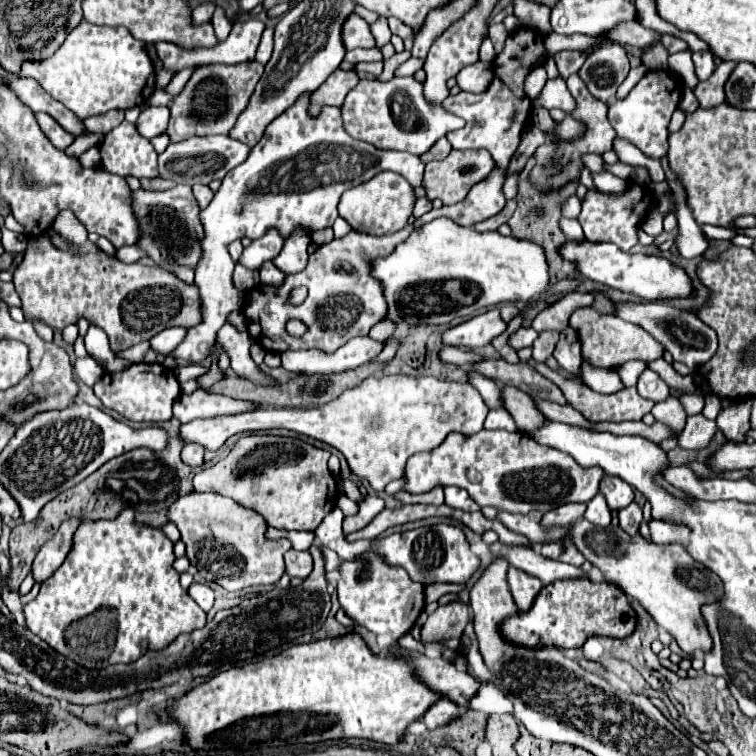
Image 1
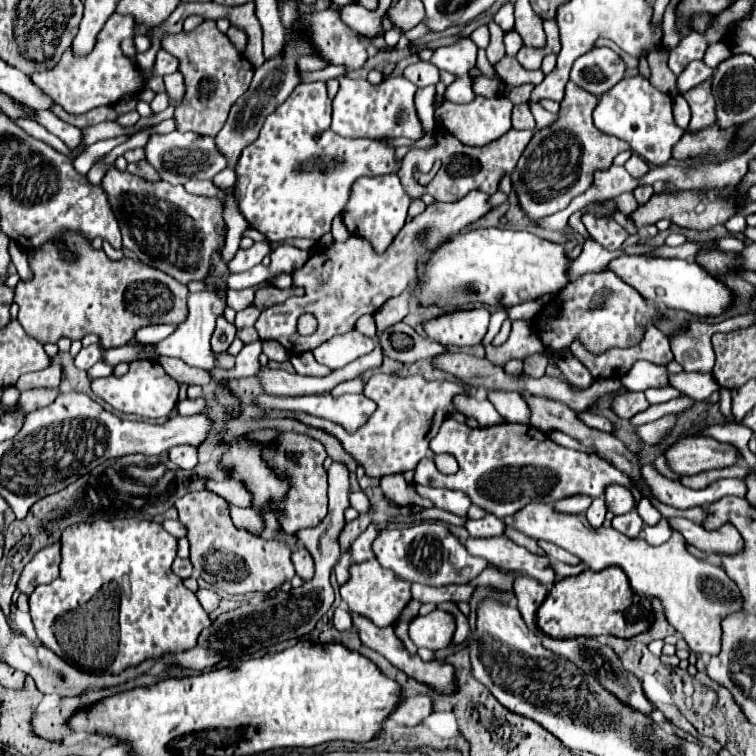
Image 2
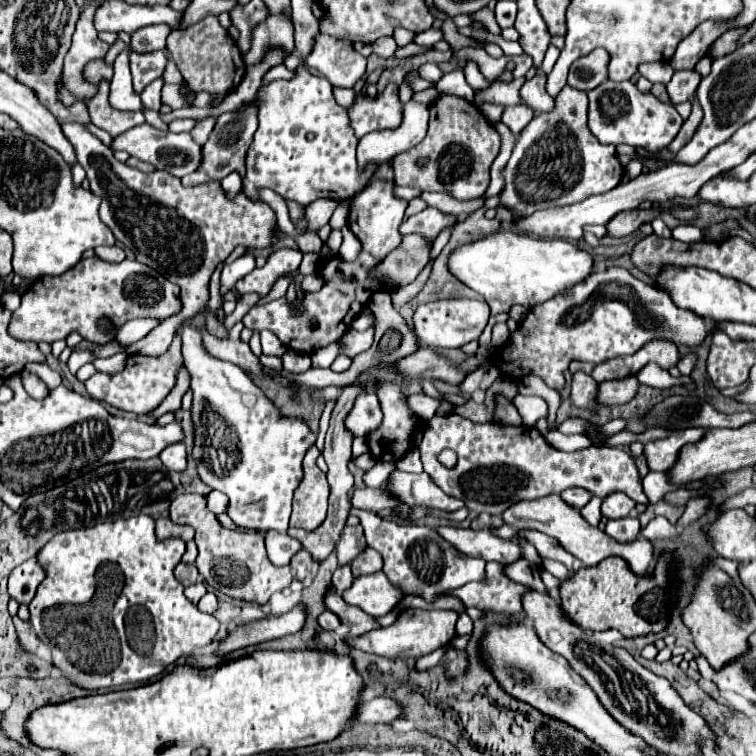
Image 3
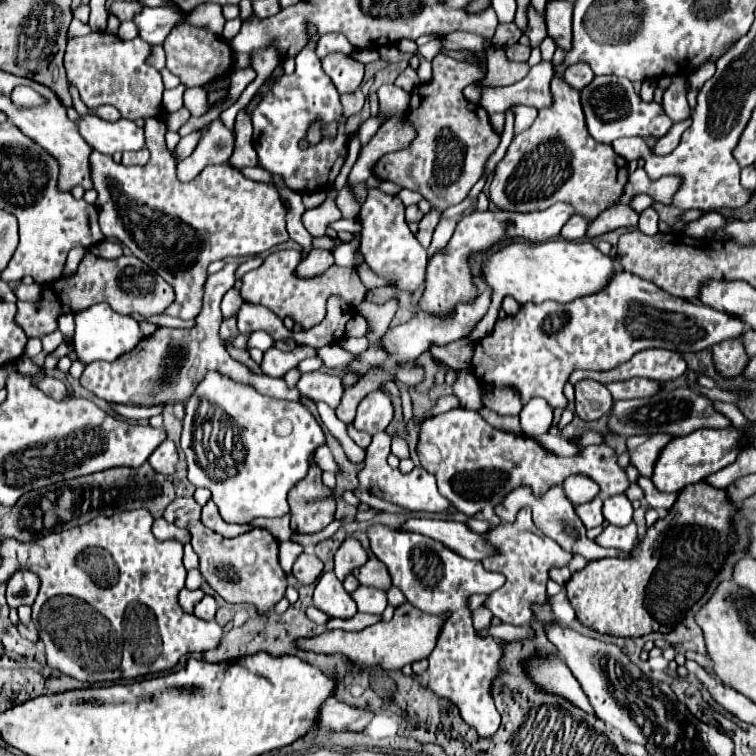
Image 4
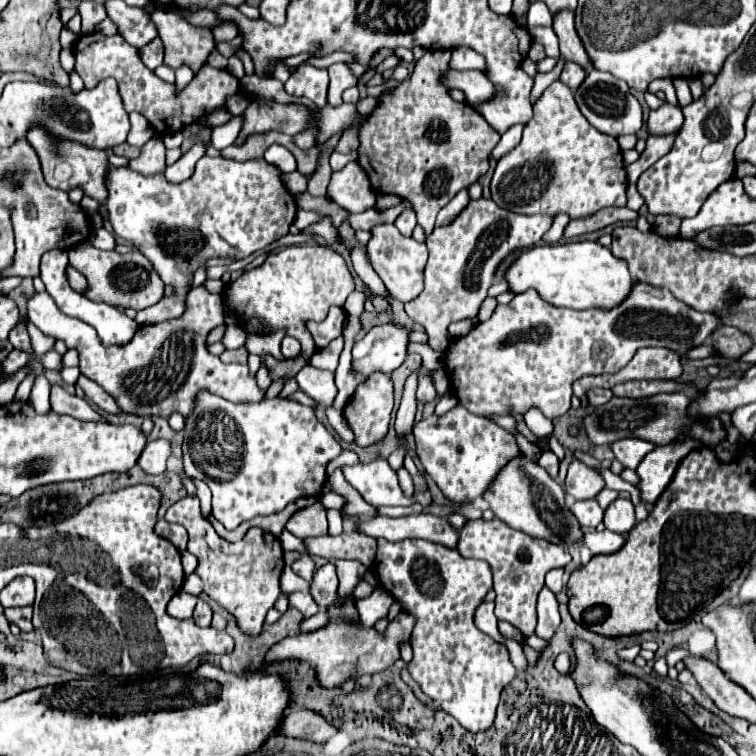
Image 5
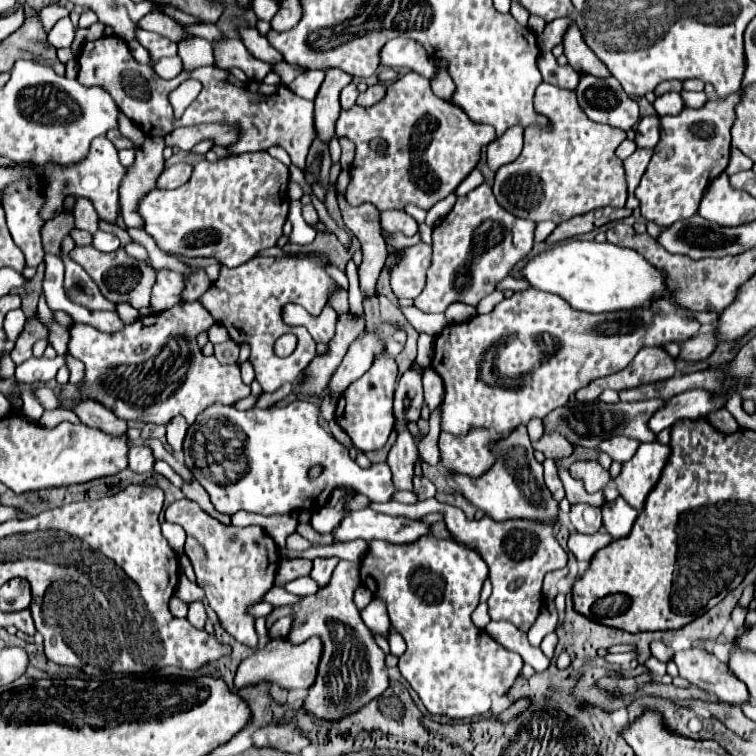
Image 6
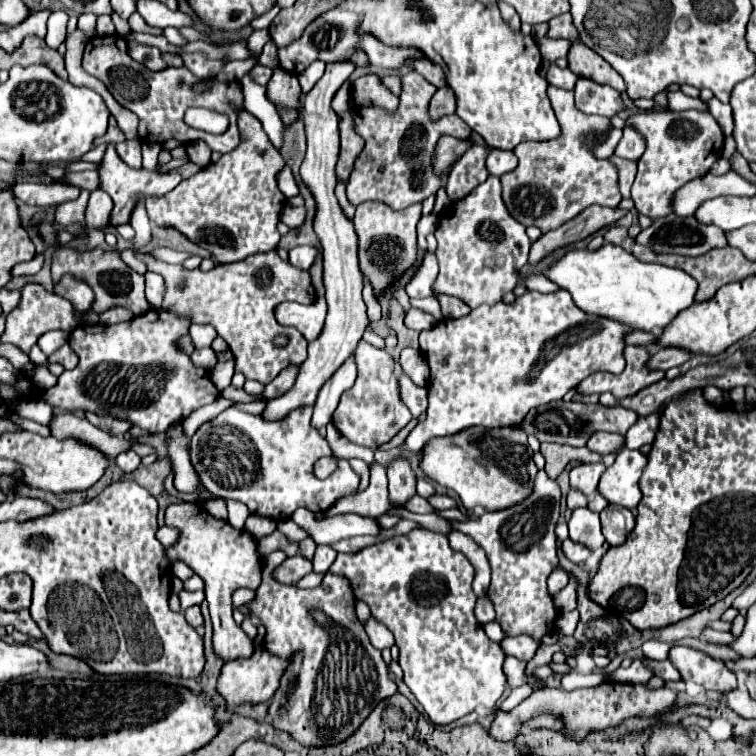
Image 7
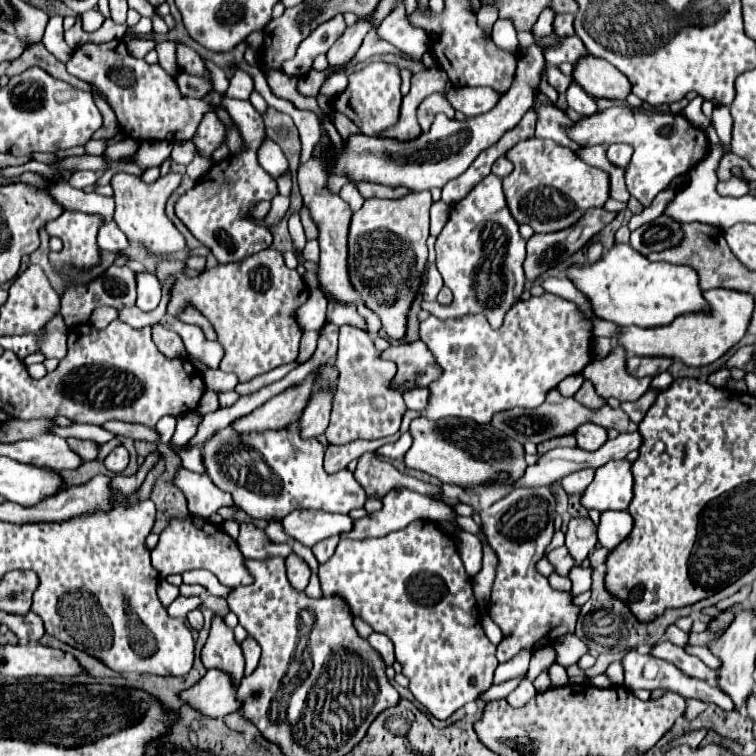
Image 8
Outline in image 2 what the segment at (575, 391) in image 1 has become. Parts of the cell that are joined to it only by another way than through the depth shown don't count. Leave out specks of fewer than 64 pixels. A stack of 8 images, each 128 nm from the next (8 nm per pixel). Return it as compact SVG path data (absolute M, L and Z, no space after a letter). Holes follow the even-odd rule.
M628 392L628 394L616 396L612 408L614 408L614 412L616 412L620 418L628 420L628 418L632 418L636 412L648 408L648 400L646 400L644 392Z

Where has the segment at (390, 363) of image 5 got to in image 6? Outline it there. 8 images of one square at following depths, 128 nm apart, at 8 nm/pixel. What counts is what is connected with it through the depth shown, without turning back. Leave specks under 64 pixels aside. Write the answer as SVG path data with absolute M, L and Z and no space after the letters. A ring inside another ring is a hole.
M366 332L360 338L356 338L356 342L352 342L352 346L348 348L348 354L344 356L342 364L338 366L338 370L334 372L328 384L330 392L322 396L322 402L320 402L320 416L326 422L334 420L334 400L368 370L368 366L372 364L372 356L378 352L384 352L384 346L382 346L382 338L376 334Z

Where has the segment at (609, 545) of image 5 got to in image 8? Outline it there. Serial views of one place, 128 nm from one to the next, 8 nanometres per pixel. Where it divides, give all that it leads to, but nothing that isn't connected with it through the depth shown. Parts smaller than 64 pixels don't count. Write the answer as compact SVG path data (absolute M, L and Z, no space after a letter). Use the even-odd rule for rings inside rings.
M560 546L560 548L554 548L552 552L546 554L546 560L554 566L554 572L560 574L560 576L568 576L568 572L572 570L574 562L572 562L572 556L568 554L566 546Z

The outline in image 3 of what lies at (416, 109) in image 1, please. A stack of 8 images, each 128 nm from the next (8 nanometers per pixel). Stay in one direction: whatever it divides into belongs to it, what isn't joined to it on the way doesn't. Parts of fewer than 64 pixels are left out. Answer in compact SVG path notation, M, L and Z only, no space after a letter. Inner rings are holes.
M389 84L388 88L382 92L382 96L378 98L368 98L368 96L364 98L358 92L356 106L348 110L356 138L360 139L372 130L398 126L400 108L402 104L398 102L398 86L395 84Z

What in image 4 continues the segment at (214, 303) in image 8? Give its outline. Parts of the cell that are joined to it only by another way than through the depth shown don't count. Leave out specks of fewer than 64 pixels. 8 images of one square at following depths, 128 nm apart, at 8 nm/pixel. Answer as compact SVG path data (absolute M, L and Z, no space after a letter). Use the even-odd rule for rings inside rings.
M278 250L272 252L260 268L250 270L242 278L242 298L250 304L262 304L268 310L272 310L278 318L290 316L302 330L312 328L316 322L322 322L326 316L326 302L330 296L340 296L350 306L358 306L364 300L366 288L354 268L342 268L338 264L332 264L326 272L314 276L314 278L300 278L296 274L298 264L302 262L300 250Z

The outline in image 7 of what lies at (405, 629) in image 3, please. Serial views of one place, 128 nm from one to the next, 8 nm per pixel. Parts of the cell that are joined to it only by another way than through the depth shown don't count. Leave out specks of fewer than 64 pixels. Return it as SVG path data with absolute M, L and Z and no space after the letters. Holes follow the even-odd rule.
M262 646L254 650L254 654L246 660L230 660L222 666L218 680L216 680L216 692L224 698L226 710L234 710L240 704L258 704L258 702L268 702L272 698L280 674L284 672L284 660L268 654Z

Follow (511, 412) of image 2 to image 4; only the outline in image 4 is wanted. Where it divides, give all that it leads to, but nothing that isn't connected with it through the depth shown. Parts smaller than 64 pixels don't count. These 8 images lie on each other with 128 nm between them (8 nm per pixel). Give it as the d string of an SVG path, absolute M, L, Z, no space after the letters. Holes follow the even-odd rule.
M532 398L532 402L528 402L522 408L520 422L522 422L522 430L526 436L544 434L552 426L552 410L544 402L544 398Z

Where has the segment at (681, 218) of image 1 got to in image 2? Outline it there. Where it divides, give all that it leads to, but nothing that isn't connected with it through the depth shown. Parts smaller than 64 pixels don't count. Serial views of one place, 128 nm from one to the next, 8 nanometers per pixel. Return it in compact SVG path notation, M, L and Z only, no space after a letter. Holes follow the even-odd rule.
M734 236L717 238L716 247L721 250L731 251L731 252L741 252L745 247L745 243L742 240L735 238Z

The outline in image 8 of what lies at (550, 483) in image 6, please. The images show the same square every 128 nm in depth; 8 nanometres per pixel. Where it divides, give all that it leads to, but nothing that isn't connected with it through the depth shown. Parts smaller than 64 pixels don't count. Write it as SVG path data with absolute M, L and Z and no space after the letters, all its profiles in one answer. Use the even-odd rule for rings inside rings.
M514 488L514 490L510 490L508 496L494 502L488 510L482 510L480 518L482 518L484 534L498 556L496 580L494 580L492 598L490 598L490 606L488 606L488 614L500 626L500 630L504 634L502 642L496 646L498 662L506 662L522 650L538 650L538 648L550 646L564 634L574 634L580 606L574 604L572 592L554 590L548 584L548 578L540 576L534 568L534 564L540 558L544 558L544 548L550 544L552 534L554 534L556 512L554 512L554 496L552 496L550 488Z

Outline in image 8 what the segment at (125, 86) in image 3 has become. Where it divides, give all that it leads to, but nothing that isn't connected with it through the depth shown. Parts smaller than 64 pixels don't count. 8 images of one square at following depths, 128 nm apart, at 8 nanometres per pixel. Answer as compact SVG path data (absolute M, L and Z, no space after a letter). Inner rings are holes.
M206 62L206 66L208 68L212 68L212 76L214 76L214 90L218 90L218 92L226 92L226 88L228 88L228 78L226 78L226 74L216 66L216 64L212 64L212 62ZM222 98L222 104L228 108L228 114L232 116L232 120L236 120L240 128L246 144L246 152L230 154L220 164L214 164L196 182L192 190L180 196L180 200L176 202L176 216L184 222L184 226L192 232L196 240L200 240L204 246L212 250L212 254L220 264L228 264L228 262L240 262L246 256L252 256L270 246L272 234L266 228L256 226L252 220L246 220L246 216L248 216L248 208L254 202L271 201L278 194L278 188L276 188L276 180L256 162L256 152L266 137L260 114L254 110L254 106L248 100Z

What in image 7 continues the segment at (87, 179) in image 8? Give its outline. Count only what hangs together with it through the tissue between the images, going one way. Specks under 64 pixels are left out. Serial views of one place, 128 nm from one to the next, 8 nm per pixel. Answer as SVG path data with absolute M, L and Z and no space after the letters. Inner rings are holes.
M18 182L12 192L18 200L32 204L32 206L46 206L46 204L62 204L68 200L76 200L80 194L78 186L72 184L38 184L38 182Z

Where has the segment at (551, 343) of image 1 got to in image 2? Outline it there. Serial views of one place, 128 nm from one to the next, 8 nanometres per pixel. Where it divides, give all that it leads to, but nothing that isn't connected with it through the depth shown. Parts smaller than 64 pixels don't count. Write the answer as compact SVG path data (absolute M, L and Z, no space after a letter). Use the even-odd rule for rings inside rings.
M528 356L528 358L524 360L524 374L526 374L526 376L540 378L540 376L544 376L546 366L548 366L546 358L542 358L542 356Z

